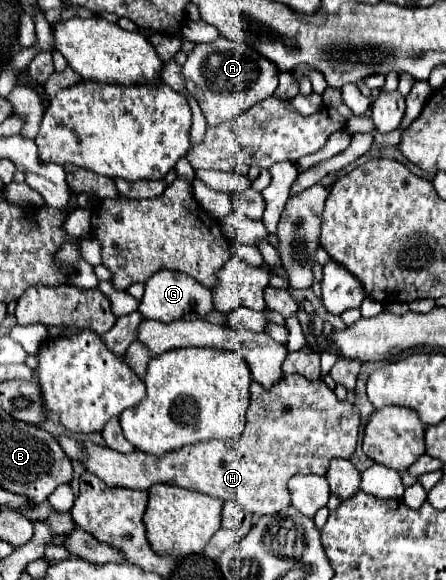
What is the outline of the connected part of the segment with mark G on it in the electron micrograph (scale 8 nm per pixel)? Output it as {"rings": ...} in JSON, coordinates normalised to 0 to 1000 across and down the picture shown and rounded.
{"rings":[[[357,466],[325,486],[325,507],[312,524],[312,538],[330,552],[357,552],[357,555],[388,555],[415,545],[460,545],[478,534],[478,521],[469,510],[469,497],[442,490],[428,476],[415,476],[392,466]]]}

